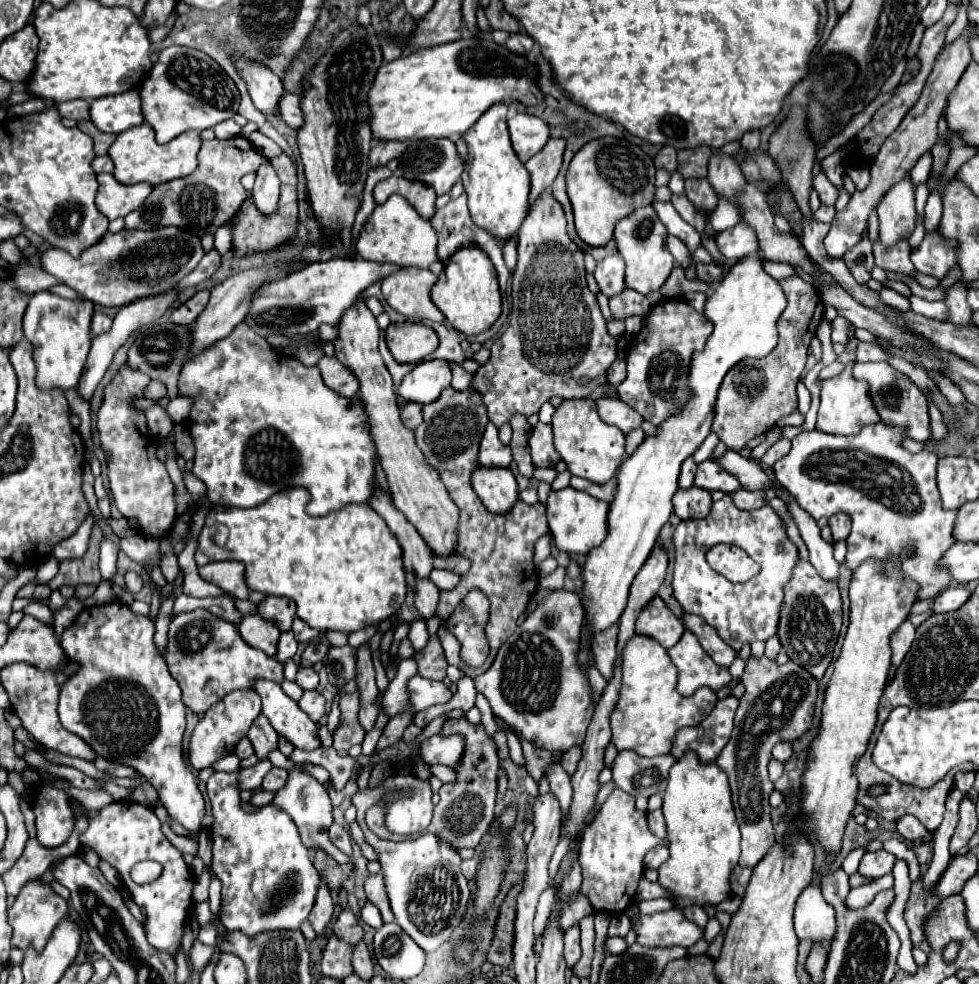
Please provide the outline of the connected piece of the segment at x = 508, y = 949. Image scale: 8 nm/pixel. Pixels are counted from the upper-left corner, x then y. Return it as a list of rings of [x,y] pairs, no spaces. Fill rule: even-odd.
[[[523,878],[517,880],[517,884],[511,888],[511,892],[507,894],[503,906],[501,906],[501,914],[495,926],[495,938],[493,944],[489,948],[489,962],[495,966],[511,966],[513,964],[513,940],[515,940],[515,916],[517,916],[517,896],[523,890],[521,886]]]

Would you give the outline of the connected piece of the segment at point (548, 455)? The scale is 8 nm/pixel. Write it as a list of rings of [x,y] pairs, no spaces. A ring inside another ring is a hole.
[[[537,422],[533,426],[533,432],[529,436],[529,448],[531,448],[531,456],[533,456],[533,462],[537,466],[551,466],[559,460],[559,454],[553,446],[553,432],[551,432],[551,426],[549,424],[543,424],[543,422]]]

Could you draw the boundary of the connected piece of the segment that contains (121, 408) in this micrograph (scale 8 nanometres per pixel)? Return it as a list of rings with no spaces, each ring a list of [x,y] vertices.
[[[121,364],[113,380],[105,386],[105,400],[97,412],[97,432],[101,448],[107,454],[107,478],[117,510],[125,518],[133,518],[141,532],[151,538],[163,538],[171,532],[177,520],[175,486],[165,470],[165,464],[157,458],[157,442],[147,426],[145,410],[135,406],[137,398],[143,398],[143,390],[151,382],[141,370]]]

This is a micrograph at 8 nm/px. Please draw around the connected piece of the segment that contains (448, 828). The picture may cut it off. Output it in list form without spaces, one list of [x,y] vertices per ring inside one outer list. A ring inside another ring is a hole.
[[[467,718],[461,720],[449,720],[443,724],[441,736],[453,736],[461,734],[465,740],[465,752],[459,760],[459,764],[453,768],[457,778],[455,782],[443,784],[439,790],[439,804],[435,806],[433,820],[425,834],[435,834],[437,838],[445,840],[453,850],[461,848],[477,848],[477,844],[483,840],[483,836],[489,830],[489,824],[495,818],[495,796],[497,796],[497,774],[499,774],[499,758],[495,750],[495,742],[485,734],[483,726],[473,726],[467,722]]]

